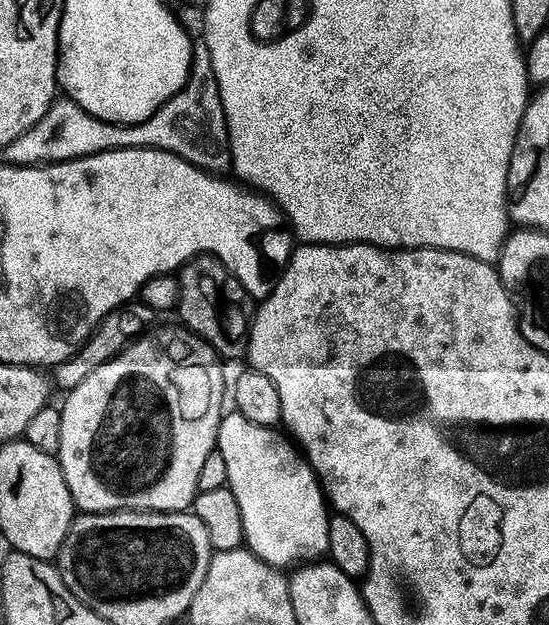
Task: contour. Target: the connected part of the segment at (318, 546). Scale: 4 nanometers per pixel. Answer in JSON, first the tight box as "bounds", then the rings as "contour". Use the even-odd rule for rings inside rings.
{"bounds":[216,411,329,569],"contour":[[[229,411],[219,422],[216,450],[224,456],[227,484],[242,517],[244,542],[251,552],[278,569],[320,560],[328,547],[329,507],[322,485],[302,452],[276,428],[255,424],[240,413]]]}

